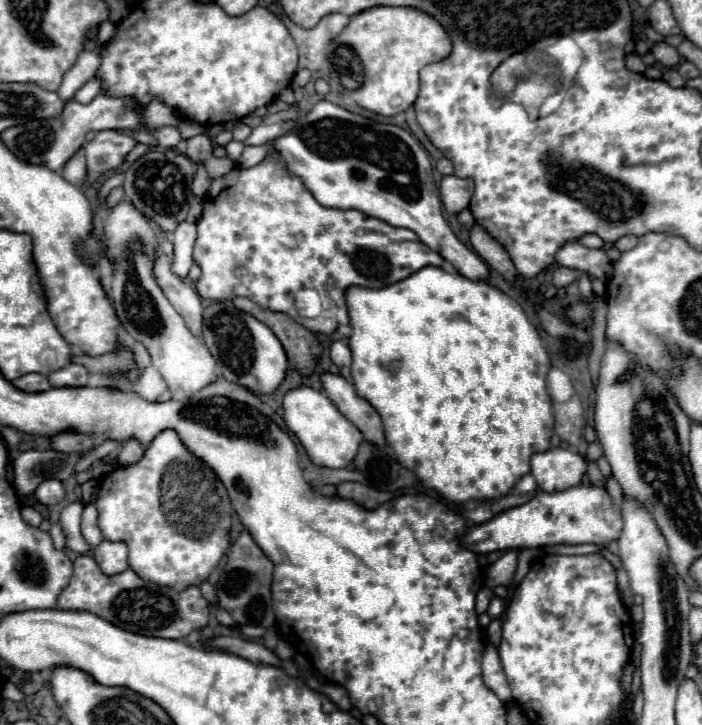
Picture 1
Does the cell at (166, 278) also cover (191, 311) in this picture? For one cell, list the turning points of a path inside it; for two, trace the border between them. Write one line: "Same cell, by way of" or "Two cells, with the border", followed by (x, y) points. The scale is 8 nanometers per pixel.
Same cell, by way of (185, 295)

